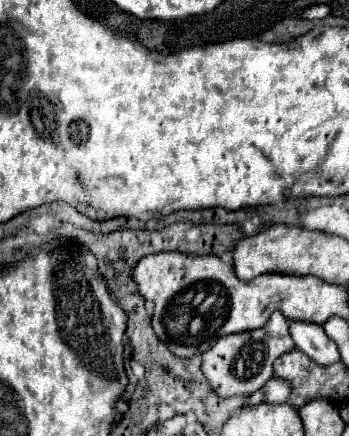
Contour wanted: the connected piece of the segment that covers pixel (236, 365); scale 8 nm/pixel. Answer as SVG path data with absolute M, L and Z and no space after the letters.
M273 312L267 324L259 330L239 332L231 336L219 338L207 352L201 354L201 370L213 390L219 396L249 396L263 388L263 384L271 378L273 362L283 354L293 350L295 344L289 336L289 324L281 312Z

